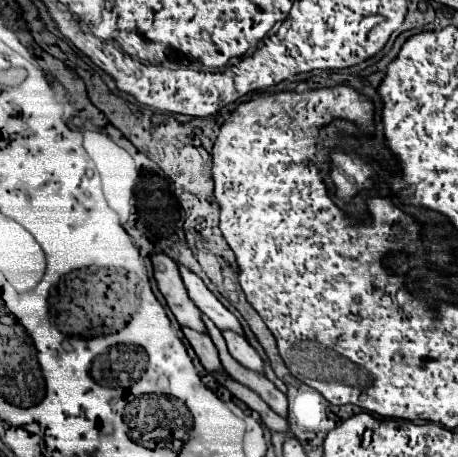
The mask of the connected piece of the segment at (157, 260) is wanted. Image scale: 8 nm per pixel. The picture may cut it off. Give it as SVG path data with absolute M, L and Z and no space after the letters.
M153 254L153 268L155 268L155 280L165 296L171 312L175 314L177 322L185 328L197 330L207 334L207 328L203 324L203 312L197 308L197 304L187 294L187 288L183 284L183 278L179 274L177 264L163 254Z

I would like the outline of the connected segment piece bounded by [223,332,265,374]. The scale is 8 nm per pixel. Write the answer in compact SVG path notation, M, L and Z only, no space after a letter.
M223 332L223 338L227 342L227 348L229 348L229 354L245 368L249 370L255 370L257 374L265 374L265 364L261 360L261 356L257 354L257 350L239 334L235 332Z

